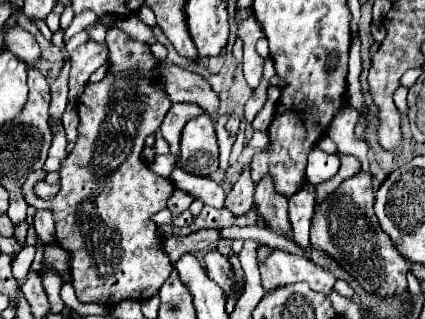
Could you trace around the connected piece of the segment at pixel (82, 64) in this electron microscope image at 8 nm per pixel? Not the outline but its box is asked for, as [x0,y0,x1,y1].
[69,39,107,100]

